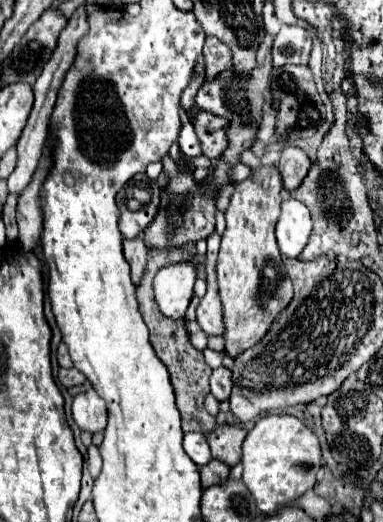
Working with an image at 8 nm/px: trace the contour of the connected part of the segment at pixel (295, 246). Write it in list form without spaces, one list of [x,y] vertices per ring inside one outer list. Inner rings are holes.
[[[286,199],[276,223],[276,237],[284,257],[298,257],[312,231],[310,211],[298,199]]]

